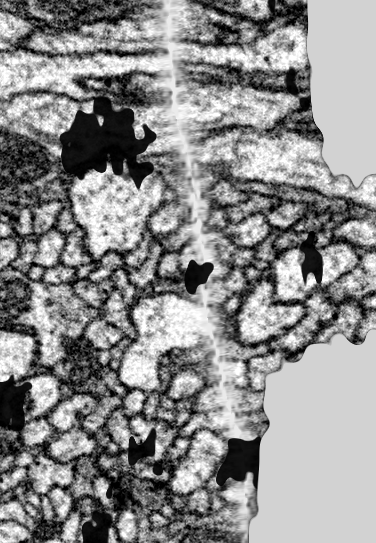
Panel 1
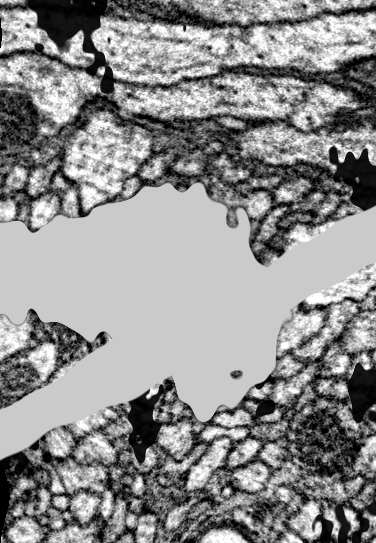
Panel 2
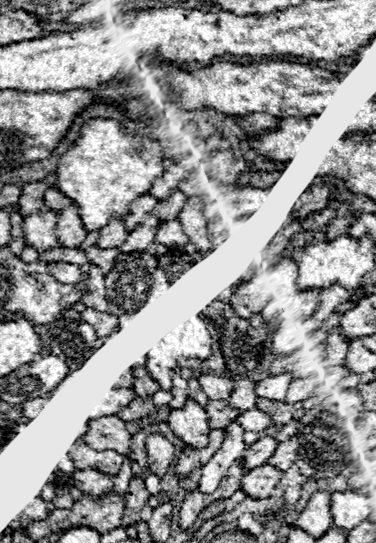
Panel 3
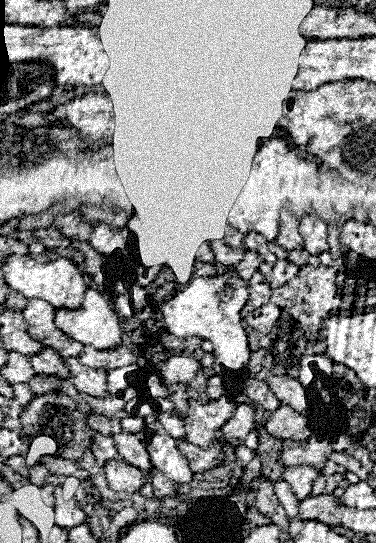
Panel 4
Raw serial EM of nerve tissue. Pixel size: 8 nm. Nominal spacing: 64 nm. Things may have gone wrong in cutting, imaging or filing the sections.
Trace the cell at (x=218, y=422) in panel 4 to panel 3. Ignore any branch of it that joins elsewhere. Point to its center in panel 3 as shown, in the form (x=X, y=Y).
(x=192, y=426)

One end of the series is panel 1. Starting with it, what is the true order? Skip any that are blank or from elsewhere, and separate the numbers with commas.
1, 4, 2, 3

